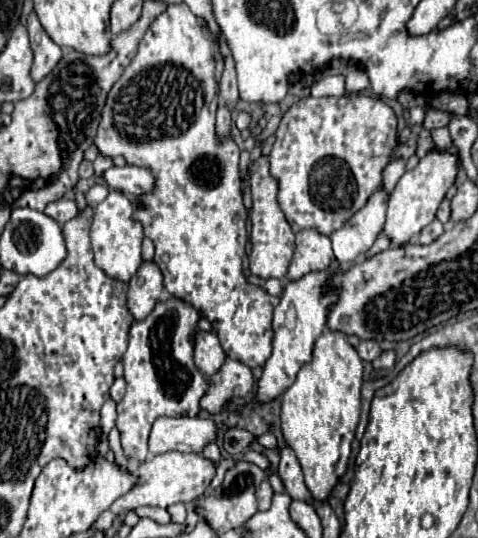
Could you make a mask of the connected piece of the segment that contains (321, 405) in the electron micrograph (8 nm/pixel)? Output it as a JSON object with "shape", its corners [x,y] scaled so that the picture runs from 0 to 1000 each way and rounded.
{"shape":[[[680,613],[655,647],[655,669],[630,684],[613,717],[588,736],[588,799],[596,822],[617,836],[638,881],[642,911],[659,933],[684,933],[701,900],[726,877],[734,822],[751,784],[751,725],[759,677],[722,621]]]}

